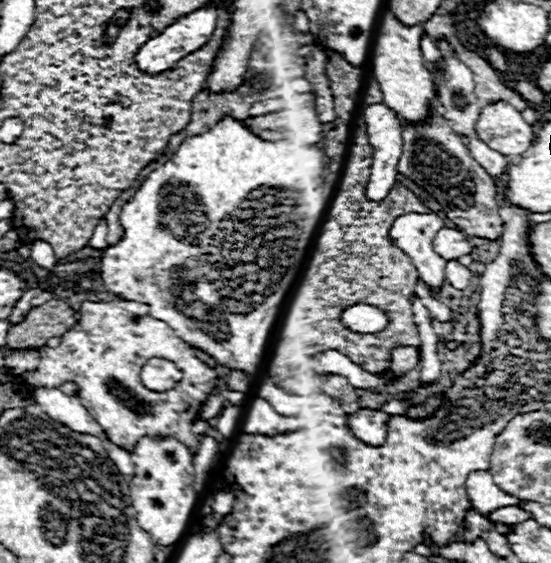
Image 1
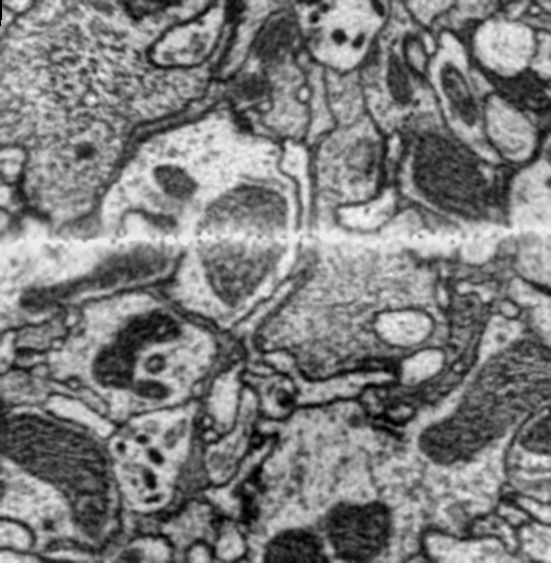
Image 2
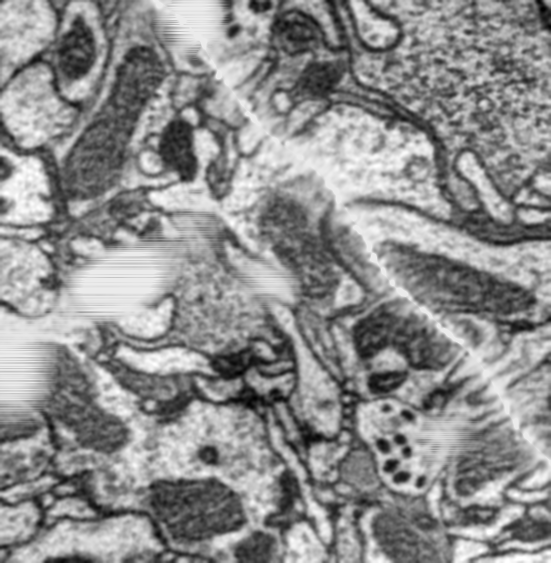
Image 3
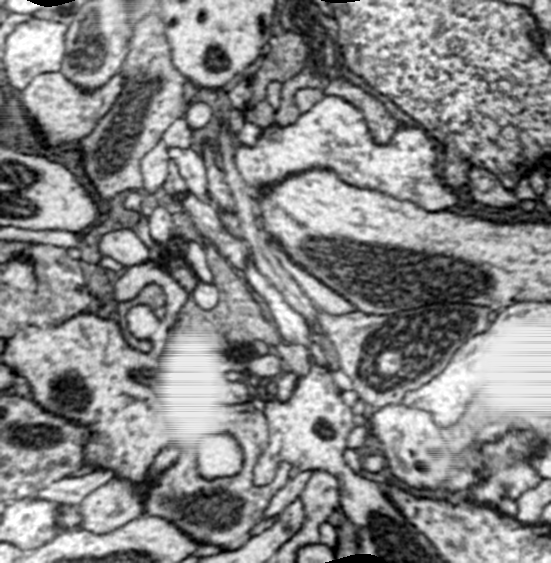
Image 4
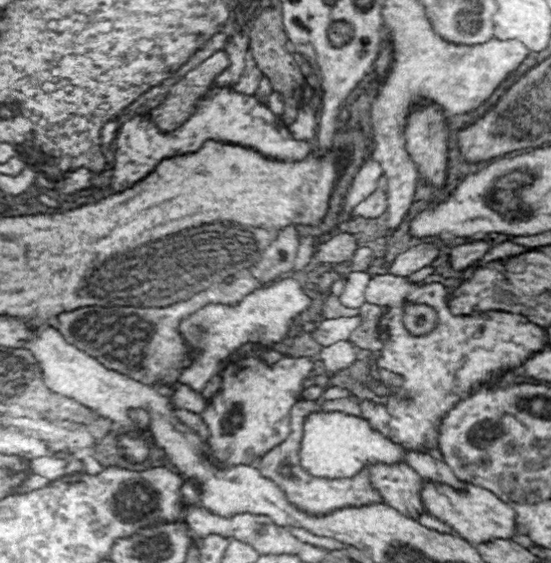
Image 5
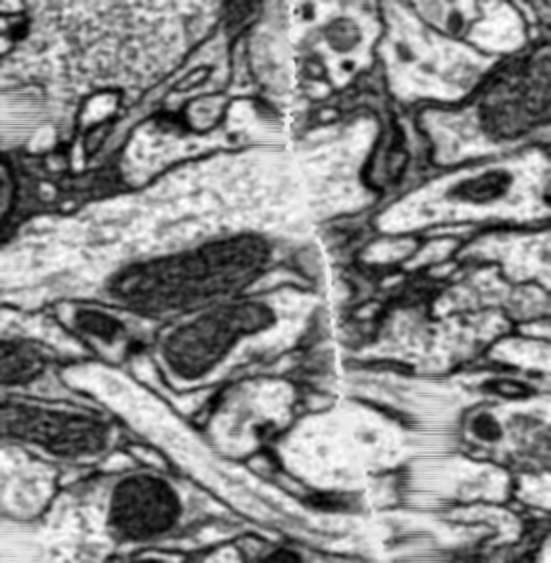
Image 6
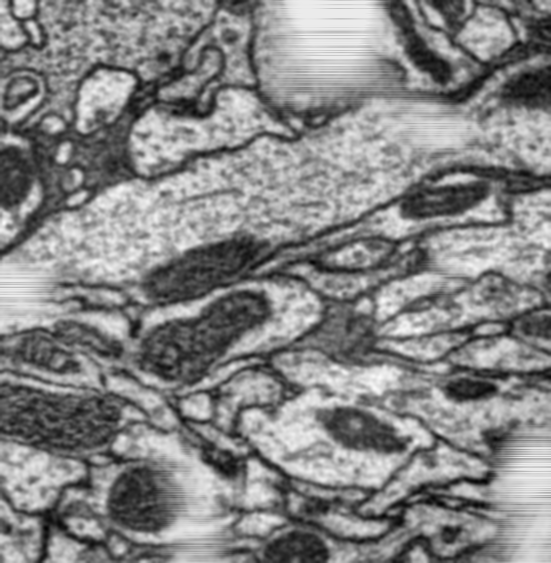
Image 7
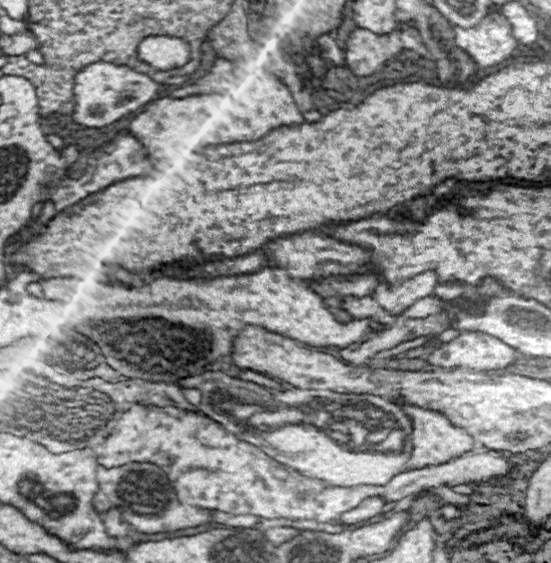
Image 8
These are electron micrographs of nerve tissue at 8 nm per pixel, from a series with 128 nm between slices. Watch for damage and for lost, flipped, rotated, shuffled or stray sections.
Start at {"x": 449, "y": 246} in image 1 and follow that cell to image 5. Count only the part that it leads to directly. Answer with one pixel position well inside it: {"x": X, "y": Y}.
{"x": 421, "y": 256}

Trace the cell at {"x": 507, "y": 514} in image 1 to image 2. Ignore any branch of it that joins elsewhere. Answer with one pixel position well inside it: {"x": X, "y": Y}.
{"x": 516, "y": 517}

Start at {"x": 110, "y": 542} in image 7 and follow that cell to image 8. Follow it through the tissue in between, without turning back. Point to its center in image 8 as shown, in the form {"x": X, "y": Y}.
{"x": 116, "y": 528}

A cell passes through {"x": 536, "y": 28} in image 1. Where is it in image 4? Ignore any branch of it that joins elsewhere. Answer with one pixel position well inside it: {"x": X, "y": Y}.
{"x": 35, "y": 48}

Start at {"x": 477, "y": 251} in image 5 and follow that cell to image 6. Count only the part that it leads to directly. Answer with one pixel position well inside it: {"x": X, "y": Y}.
{"x": 439, "y": 250}

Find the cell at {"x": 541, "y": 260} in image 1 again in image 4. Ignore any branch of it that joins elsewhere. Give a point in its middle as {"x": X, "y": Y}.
{"x": 61, "y": 291}

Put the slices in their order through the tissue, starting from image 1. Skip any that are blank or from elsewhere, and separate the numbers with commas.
1, 2, 3, 4, 5, 6, 7, 8

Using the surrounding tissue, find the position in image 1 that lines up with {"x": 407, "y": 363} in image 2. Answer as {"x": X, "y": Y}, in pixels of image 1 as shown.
{"x": 375, "y": 349}

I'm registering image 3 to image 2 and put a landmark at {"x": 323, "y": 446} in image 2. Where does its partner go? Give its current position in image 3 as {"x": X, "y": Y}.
{"x": 224, "y": 442}

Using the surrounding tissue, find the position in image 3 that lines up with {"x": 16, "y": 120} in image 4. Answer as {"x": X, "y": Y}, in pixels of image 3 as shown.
{"x": 7, "y": 107}

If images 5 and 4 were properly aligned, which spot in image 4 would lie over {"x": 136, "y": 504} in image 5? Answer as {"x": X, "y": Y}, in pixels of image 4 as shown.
{"x": 410, "y": 508}

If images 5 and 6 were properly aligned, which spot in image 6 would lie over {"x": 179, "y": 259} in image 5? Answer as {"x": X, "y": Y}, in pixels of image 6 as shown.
{"x": 189, "y": 270}

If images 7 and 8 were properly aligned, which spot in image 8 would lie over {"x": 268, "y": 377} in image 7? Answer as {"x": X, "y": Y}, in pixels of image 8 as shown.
{"x": 273, "y": 377}

